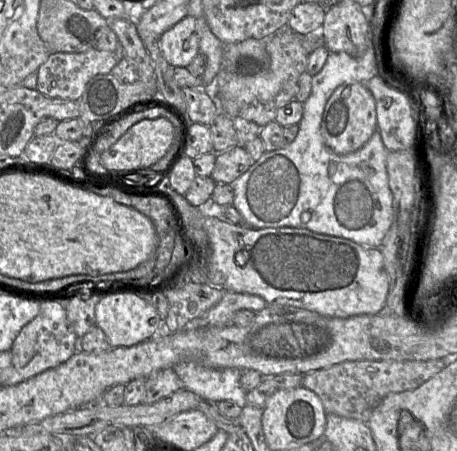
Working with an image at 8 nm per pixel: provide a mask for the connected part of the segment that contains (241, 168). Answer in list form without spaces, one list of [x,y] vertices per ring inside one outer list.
[[[234,146],[226,151],[216,153],[215,167],[211,174],[216,183],[232,183],[244,174],[255,161],[245,147]]]

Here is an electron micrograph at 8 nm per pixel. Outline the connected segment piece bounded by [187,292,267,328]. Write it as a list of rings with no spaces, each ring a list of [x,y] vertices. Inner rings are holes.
[[[226,292],[223,298],[205,314],[187,324],[187,328],[225,327],[232,324],[233,315],[242,309],[258,312],[267,306],[267,302],[257,295]]]

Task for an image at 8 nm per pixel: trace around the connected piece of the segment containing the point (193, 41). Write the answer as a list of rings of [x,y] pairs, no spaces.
[[[186,16],[159,38],[160,50],[174,67],[187,67],[200,53],[197,19]]]

